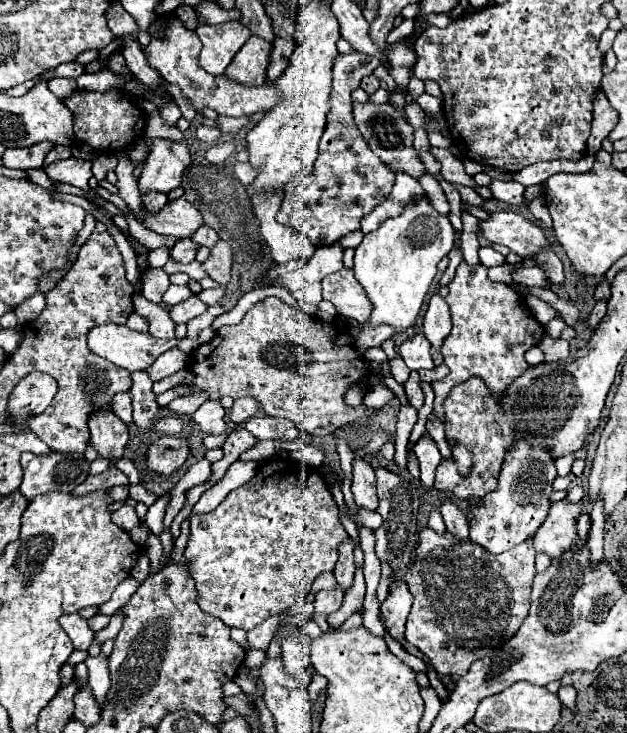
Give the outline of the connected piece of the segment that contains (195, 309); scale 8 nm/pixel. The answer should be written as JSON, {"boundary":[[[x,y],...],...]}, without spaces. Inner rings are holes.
{"boundary":[[[191,295],[187,301],[181,301],[181,303],[173,305],[171,311],[169,311],[169,317],[171,317],[175,323],[187,323],[189,319],[201,315],[205,309],[207,309],[207,305],[201,303],[201,301],[197,299],[197,295]]]}

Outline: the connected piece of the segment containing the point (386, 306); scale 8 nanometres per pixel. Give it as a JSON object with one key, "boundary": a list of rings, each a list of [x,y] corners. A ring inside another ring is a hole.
{"boundary":[[[419,199],[415,207],[407,207],[405,215],[391,217],[377,231],[367,233],[355,249],[353,273],[373,303],[369,325],[391,325],[397,333],[407,331],[423,305],[423,299],[437,273],[437,263],[453,247],[453,225],[437,213],[427,199]]]}

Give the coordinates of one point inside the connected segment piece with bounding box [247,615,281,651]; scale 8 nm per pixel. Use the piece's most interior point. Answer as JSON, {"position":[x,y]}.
{"position":[259,637]}

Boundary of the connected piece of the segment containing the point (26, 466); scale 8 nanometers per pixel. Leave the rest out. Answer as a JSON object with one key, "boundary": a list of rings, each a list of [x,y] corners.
{"boundary":[[[33,453],[21,455],[23,483],[19,487],[27,501],[49,491],[71,493],[83,479],[87,479],[89,463],[83,455],[51,453],[51,457],[37,457]]]}

